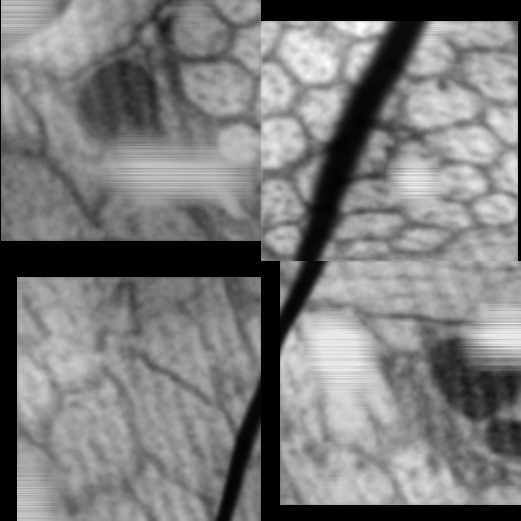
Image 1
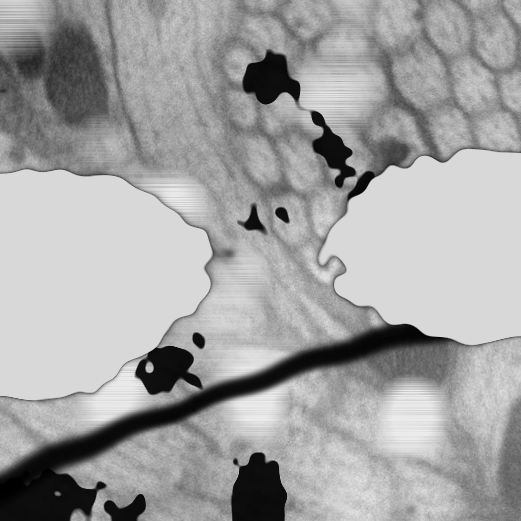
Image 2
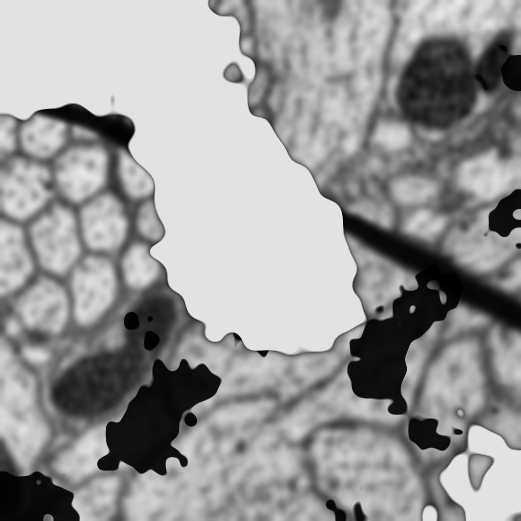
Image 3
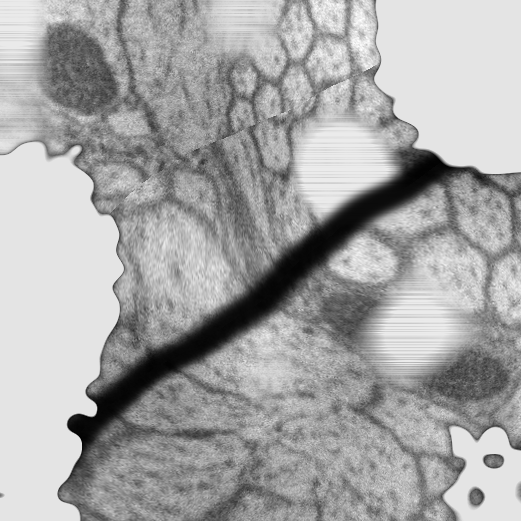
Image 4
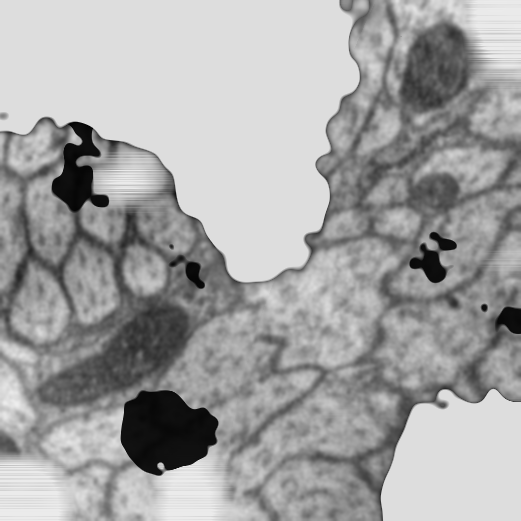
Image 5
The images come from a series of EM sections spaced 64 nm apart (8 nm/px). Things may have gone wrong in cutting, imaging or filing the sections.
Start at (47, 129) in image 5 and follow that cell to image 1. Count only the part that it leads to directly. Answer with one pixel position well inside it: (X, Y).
(312, 53)

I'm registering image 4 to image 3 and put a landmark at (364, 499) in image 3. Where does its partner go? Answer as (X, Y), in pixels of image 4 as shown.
(174, 494)

